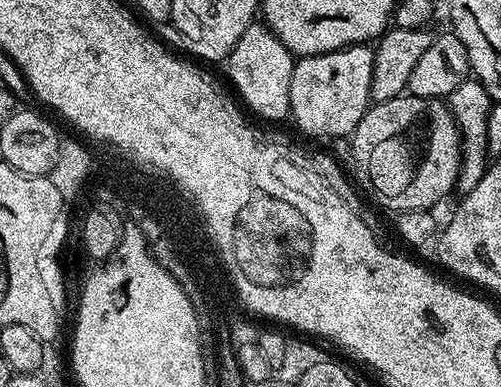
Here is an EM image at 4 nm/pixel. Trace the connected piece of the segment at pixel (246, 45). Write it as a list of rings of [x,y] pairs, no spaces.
[[[256,22],[249,26],[249,30],[245,30],[245,34],[241,34],[241,38],[237,38],[237,46],[233,46],[227,55],[225,67],[231,79],[230,87],[248,109],[251,107],[263,120],[286,121],[291,111],[289,82],[293,79],[295,62],[296,57],[283,45],[281,38],[269,31],[266,24]]]

